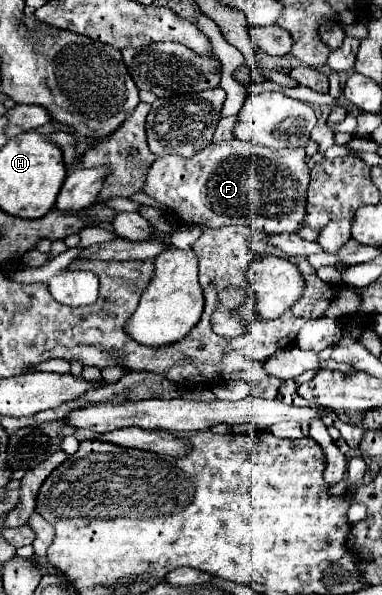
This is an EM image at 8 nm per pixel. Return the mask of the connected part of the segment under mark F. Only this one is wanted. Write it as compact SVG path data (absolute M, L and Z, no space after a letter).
M231 139L225 143L211 143L193 157L165 155L153 161L147 171L143 193L155 199L165 211L171 211L183 225L223 227L249 225L265 233L297 233L303 227L305 201L309 185L309 167L305 163L305 149L269 149L257 143Z

